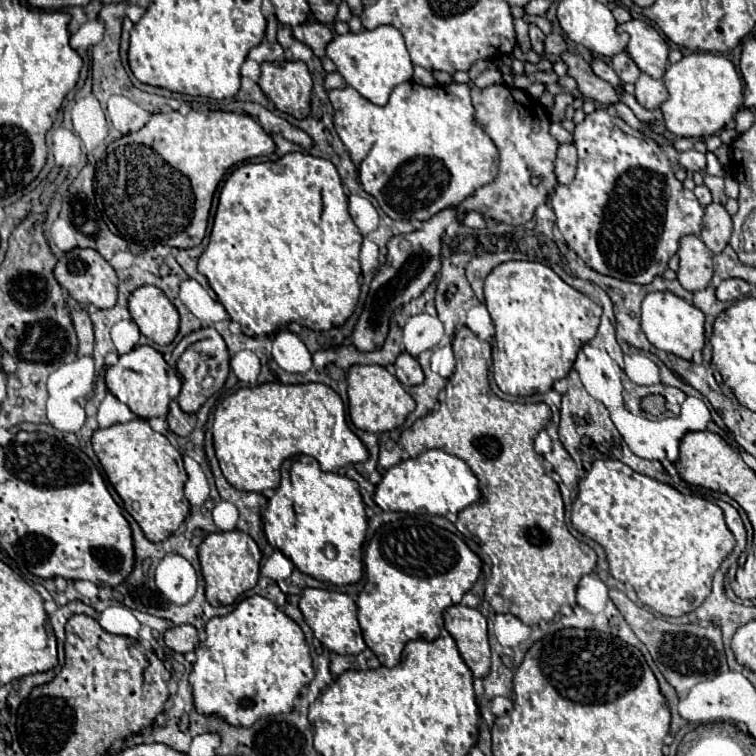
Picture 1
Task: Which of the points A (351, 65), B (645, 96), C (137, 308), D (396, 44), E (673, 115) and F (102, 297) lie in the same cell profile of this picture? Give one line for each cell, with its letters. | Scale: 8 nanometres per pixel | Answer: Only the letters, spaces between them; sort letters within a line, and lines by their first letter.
A D
B
C
E
F

